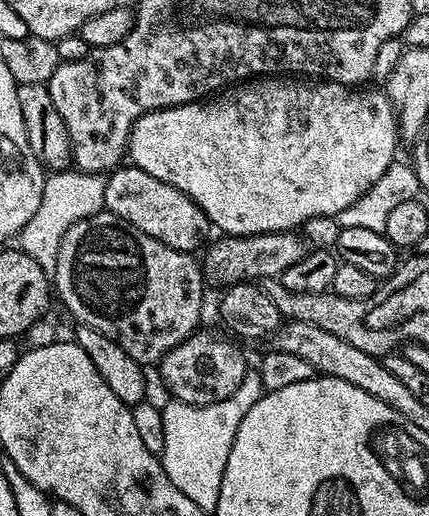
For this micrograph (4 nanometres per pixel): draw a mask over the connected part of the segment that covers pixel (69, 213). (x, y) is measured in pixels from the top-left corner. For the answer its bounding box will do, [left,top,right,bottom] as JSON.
[19,170,107,276]

